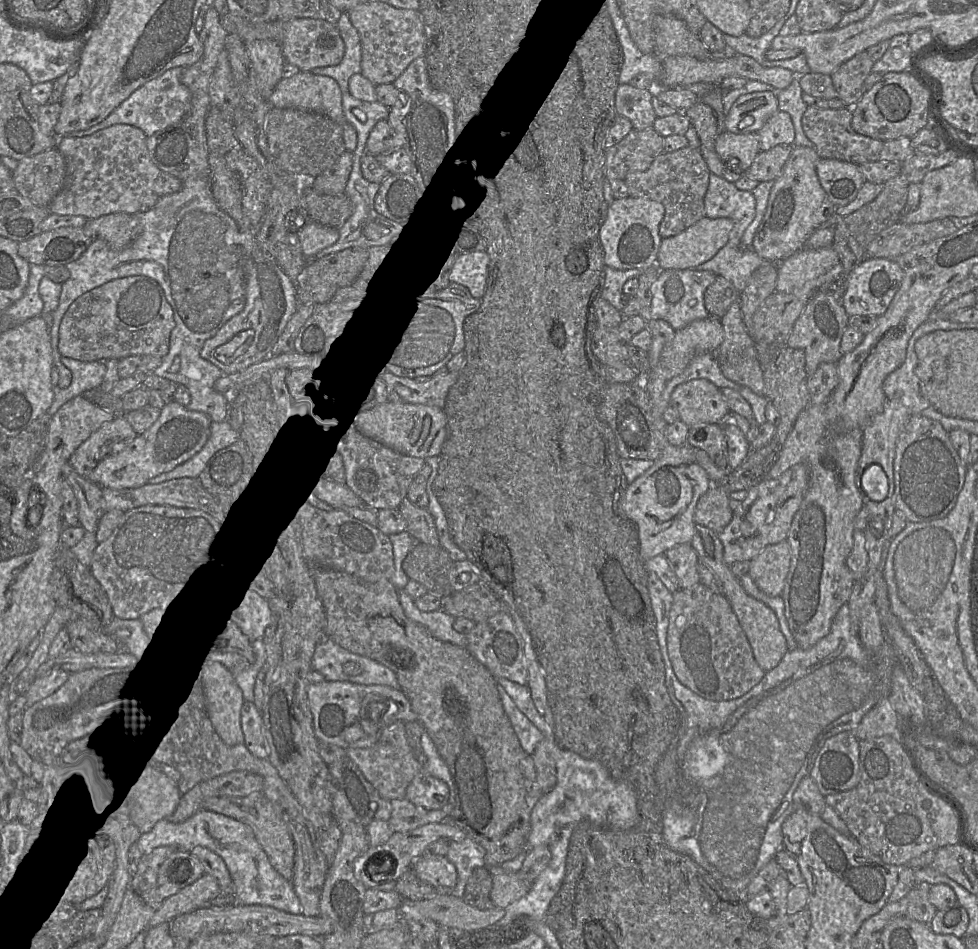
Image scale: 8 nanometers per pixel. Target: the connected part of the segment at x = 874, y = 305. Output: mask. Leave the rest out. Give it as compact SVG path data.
M866 257L850 273L847 287L842 297L842 305L849 317L862 315L881 316L888 309L898 292L904 277L903 269L893 259Z

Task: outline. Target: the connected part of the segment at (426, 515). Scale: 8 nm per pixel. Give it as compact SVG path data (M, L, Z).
M405 497L398 510L407 522L406 531L412 537L418 542L440 547L434 518L427 508L420 508Z

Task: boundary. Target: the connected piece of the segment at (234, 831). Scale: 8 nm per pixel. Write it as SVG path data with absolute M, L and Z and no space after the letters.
M201 809L180 823L164 818L159 820L150 831L142 833L136 844L142 854L147 854L159 846L172 846L184 851L191 851L196 846L206 847L224 860L231 875L233 892L238 904L264 905L293 915L302 914L301 904L292 881L286 880L273 868L252 829L232 817Z

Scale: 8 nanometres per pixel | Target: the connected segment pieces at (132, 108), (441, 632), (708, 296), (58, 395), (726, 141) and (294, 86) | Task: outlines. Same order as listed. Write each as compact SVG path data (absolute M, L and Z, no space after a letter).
M184 67L169 69L136 89L126 100L115 108L103 121L86 130L72 132L68 136L89 136L115 124L129 124L142 130L147 137L182 120L190 109L191 93L182 84L180 77Z
M405 589L399 590L399 600L405 615L424 626L430 634L438 640L450 642L463 648L467 645L467 637L453 629L454 617L439 609L432 612L423 612L415 605L413 599Z
M717 275L715 281L704 293L704 305L708 314L721 319L729 307L739 300L739 294L734 285L721 275Z
M61 357L61 361L71 371L72 381L69 387L60 388L58 386L58 370L53 365L51 382L53 385L54 399L50 408L47 410L50 417L69 400L83 395L87 391L98 390L106 373L106 366L101 362L82 362L67 357Z
M724 131L715 142L715 152L723 161L727 158L738 158L741 169L746 172L760 152L758 134L734 134Z
M300 71L290 78L282 78L271 94L268 103L270 107L299 108L313 112L321 112L327 115L342 126L346 151L353 152L356 150L357 132L344 117L342 109L342 93L338 83L331 77Z

